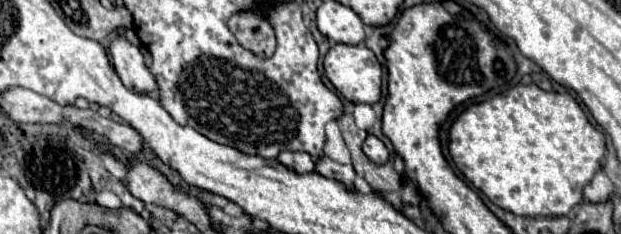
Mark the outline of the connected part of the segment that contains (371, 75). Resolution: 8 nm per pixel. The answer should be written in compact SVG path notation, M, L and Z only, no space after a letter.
M334 44L324 56L324 74L334 84L334 88L350 102L364 102L374 104L380 98L382 88L382 66L376 60L374 52L368 50L364 44L350 46L350 44Z

